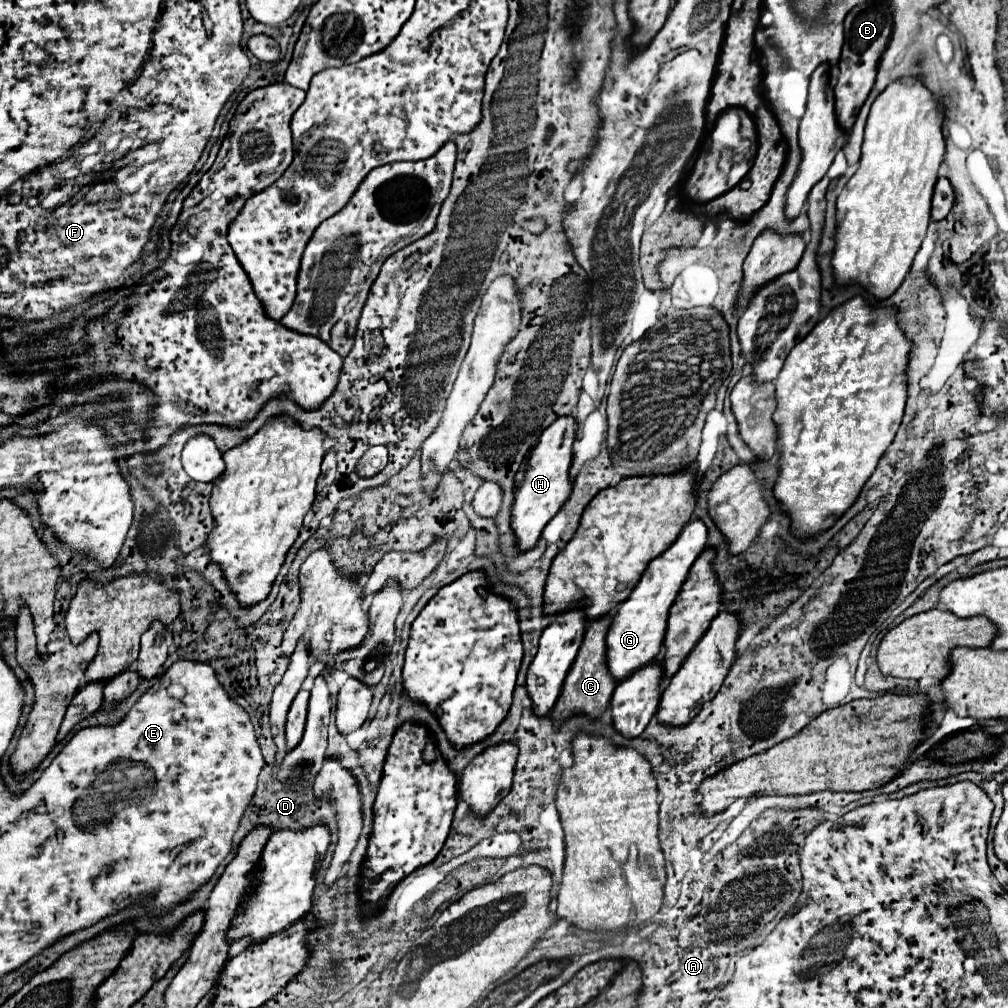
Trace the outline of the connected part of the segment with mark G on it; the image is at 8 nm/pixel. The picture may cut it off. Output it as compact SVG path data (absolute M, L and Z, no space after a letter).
M701 520L689 522L679 534L677 542L673 542L663 554L659 554L655 560L649 562L645 574L641 576L639 584L633 588L631 596L619 604L607 636L609 672L615 680L619 682L625 680L627 676L631 676L631 672L643 668L645 664L651 664L659 656L667 628L669 608L675 602L681 584L687 578L689 568L693 566L697 556L705 550L705 542L707 542L705 524Z

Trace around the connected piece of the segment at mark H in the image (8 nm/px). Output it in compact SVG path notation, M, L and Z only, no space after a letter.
M571 416L557 418L545 432L539 436L537 446L521 464L515 478L515 502L511 508L511 528L517 538L517 548L521 552L531 550L547 526L547 522L561 510L565 500L571 494L569 468L573 460L573 440L575 440L575 420Z

